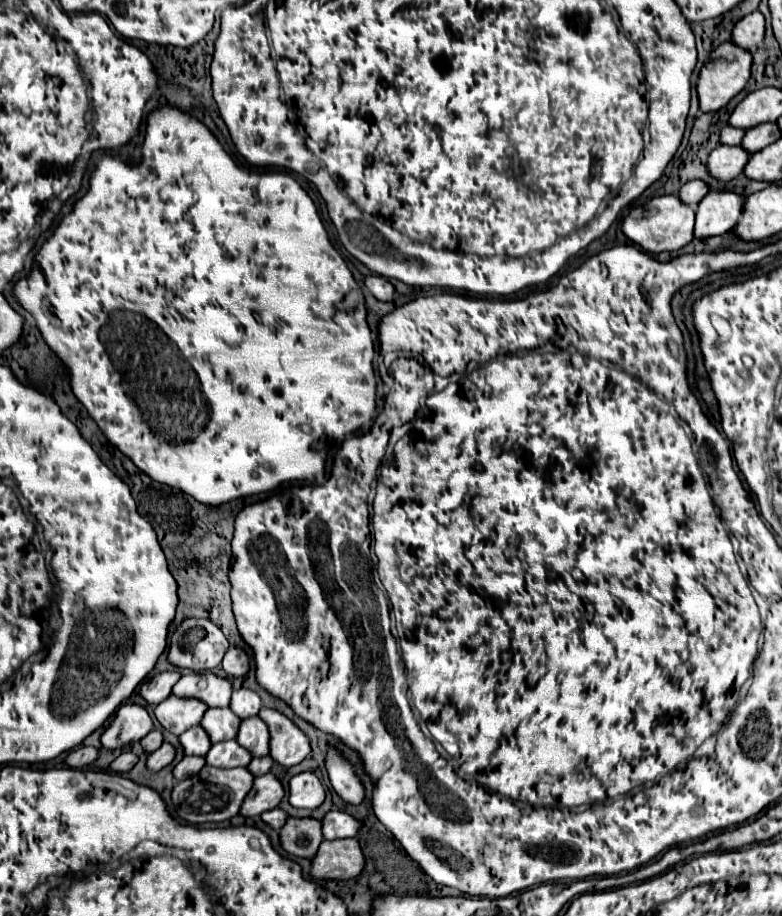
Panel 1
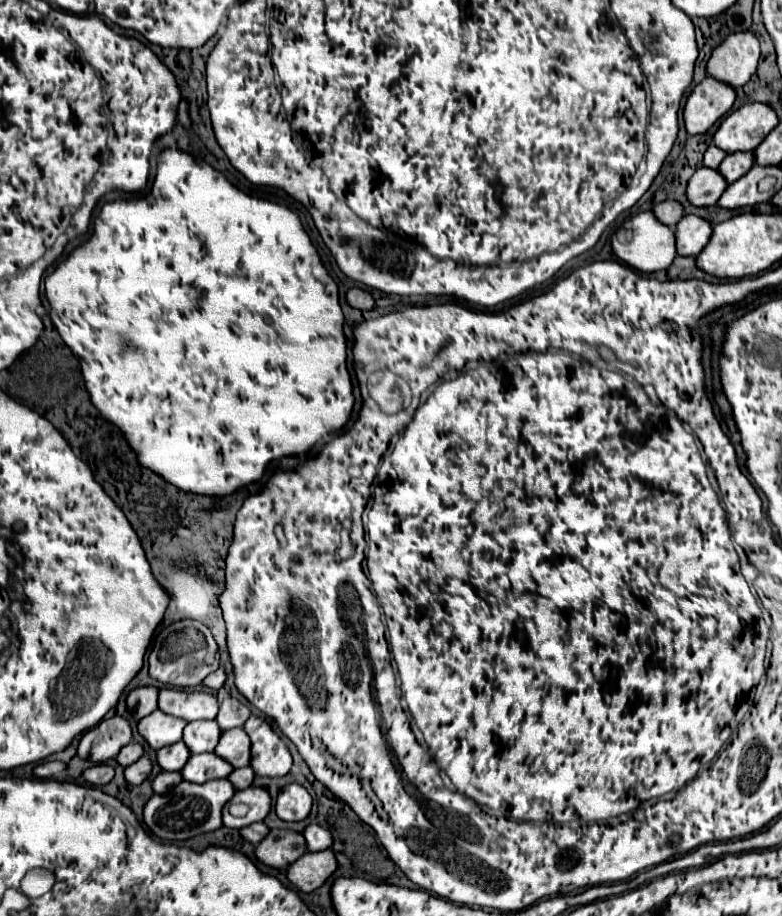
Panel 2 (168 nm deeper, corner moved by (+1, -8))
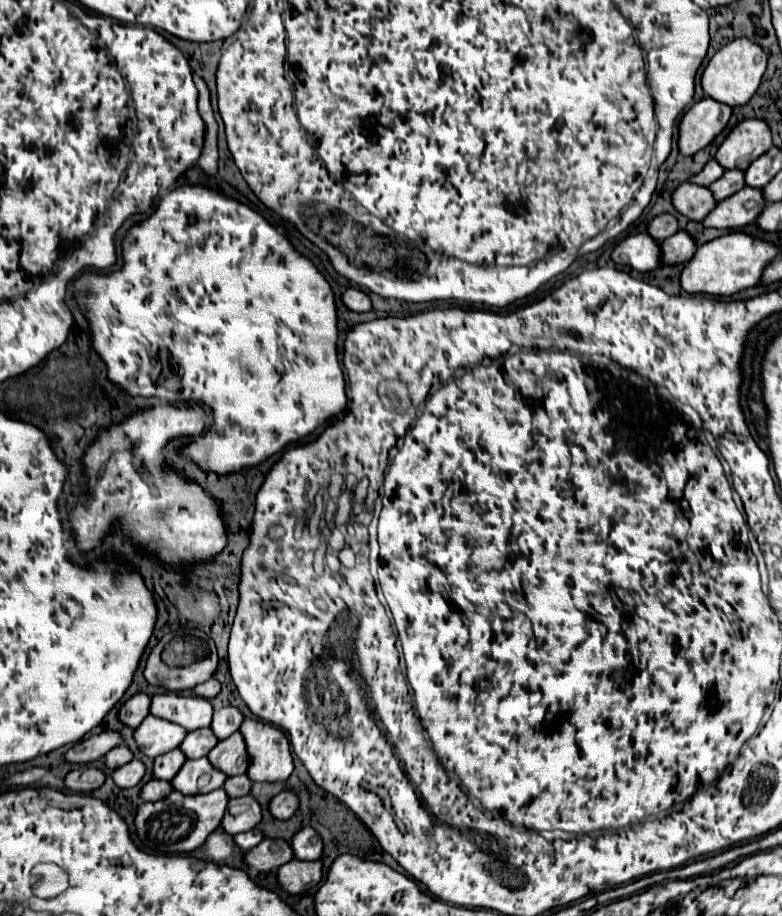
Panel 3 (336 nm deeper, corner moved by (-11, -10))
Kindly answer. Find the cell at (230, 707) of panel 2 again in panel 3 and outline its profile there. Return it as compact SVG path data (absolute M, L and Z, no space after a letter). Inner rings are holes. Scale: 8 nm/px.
M225 707L221 711L215 711L213 721L211 721L213 735L217 739L227 739L231 733L235 733L239 729L241 721L243 721L243 713L235 707Z

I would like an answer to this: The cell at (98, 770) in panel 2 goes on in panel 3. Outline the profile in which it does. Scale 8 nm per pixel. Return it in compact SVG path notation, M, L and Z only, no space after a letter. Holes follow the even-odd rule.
M79 767L79 769L73 769L63 779L65 787L71 789L71 791L75 791L75 793L89 793L89 791L101 787L103 781L105 781L103 771L99 771L95 767Z

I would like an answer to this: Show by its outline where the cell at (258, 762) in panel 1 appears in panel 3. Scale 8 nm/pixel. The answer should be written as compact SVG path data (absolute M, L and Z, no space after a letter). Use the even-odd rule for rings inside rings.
M237 775L237 777L227 777L225 779L225 785L223 785L223 789L225 789L225 793L227 793L227 797L243 797L243 795L249 795L249 791L251 791L251 781L249 781L249 777L247 775Z

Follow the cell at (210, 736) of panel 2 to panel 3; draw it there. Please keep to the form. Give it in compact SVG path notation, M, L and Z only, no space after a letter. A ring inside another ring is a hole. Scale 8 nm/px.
M205 727L185 735L185 741L179 745L179 749L185 753L187 759L199 759L205 757L205 753L213 749L213 745L217 745L217 737L209 727Z

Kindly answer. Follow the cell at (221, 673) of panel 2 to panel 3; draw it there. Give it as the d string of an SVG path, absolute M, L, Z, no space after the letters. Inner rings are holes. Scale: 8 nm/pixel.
M215 677L205 681L205 683L201 683L201 685L197 685L197 687L193 687L193 693L197 697L203 697L203 699L213 699L219 691L221 691L221 683Z

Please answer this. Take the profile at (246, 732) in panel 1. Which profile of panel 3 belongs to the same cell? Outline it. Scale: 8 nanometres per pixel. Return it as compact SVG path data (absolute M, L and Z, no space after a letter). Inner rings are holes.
M233 733L231 737L219 741L207 753L207 759L215 769L225 773L227 777L243 775L247 771L247 749L241 733Z

